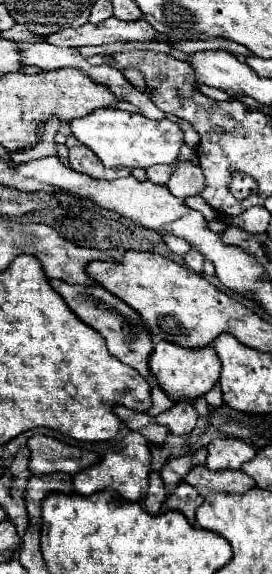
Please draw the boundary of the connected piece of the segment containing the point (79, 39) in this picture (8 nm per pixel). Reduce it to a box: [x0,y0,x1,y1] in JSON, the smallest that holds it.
[45,16,157,46]

